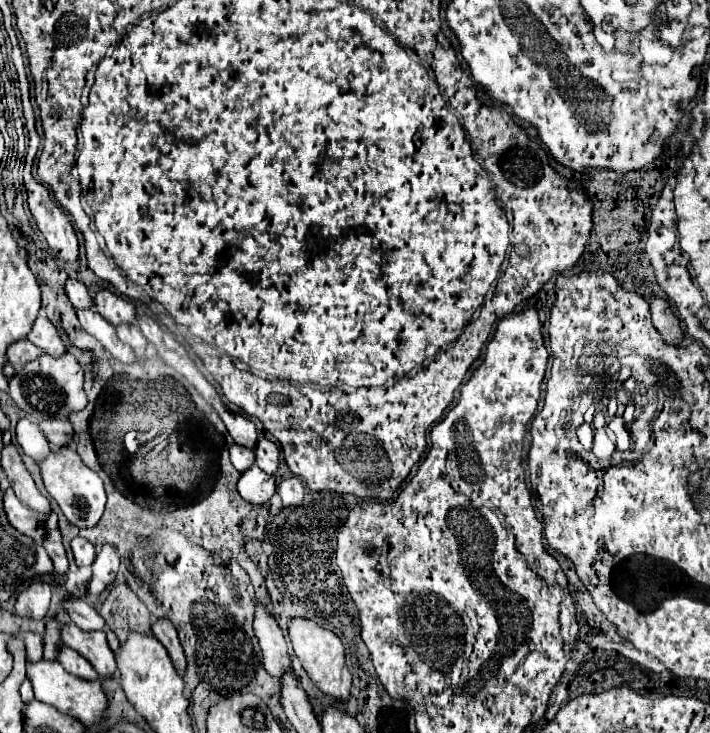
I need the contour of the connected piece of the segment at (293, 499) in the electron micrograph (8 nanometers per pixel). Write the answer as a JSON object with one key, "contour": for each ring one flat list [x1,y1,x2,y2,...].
{"contour":[[299,478,283,480,277,486,277,494,283,500,283,506,299,506,303,502,303,484]]}

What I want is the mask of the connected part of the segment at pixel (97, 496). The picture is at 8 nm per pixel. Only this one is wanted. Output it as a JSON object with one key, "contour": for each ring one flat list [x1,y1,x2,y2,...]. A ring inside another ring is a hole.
{"contour":[[69,446,53,452,39,466,41,466,45,490,59,504,65,518,79,528,93,528,101,520,103,510,105,510,105,502,107,502,107,496,103,490,103,480,99,478,99,474,93,472,91,468,87,468,83,464,83,460,79,458,79,454,75,454]]}

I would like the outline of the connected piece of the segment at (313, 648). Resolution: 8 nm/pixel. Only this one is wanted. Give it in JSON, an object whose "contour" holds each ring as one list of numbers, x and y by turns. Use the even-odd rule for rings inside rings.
{"contour":[[295,618,289,622,289,636,293,650,297,658,301,660,305,672,313,680,313,684,327,696,333,696,337,702,347,702,349,700,349,690,351,690,351,672,345,664,345,652,341,640,327,628,317,626,311,620,305,618]]}

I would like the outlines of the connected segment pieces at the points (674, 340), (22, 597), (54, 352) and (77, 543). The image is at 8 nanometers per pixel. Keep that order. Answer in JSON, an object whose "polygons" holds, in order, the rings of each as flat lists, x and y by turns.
{"polygons":[[[653,298,651,300,651,314,653,314,653,324,659,330,659,334,663,336,663,340,667,344,681,344,685,340,685,332,681,328,681,320,675,316,675,312,671,310,667,300,661,298]],[[33,582,25,592,19,594,15,602,15,614,19,618,41,620,49,612,51,606,51,588,43,582]],[[39,316,33,324,33,330,29,332,27,340,31,340,37,348,41,348,49,356,63,356,65,354,65,344,59,338,55,326,49,322,47,316]],[[75,536,75,538,71,540,71,550,73,550,73,556,75,556,77,566,93,564,93,560,95,560,95,546,93,546,87,538]]]}

